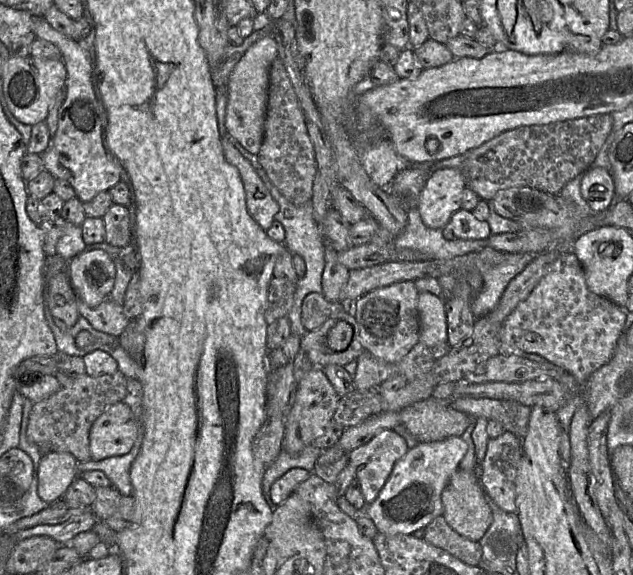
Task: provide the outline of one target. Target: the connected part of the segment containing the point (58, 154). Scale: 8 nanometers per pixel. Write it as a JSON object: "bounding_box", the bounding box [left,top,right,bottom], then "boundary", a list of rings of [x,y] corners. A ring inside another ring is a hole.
{"bounding_box":[32,16,121,203],"boundary":[[[32,16],[32,33],[60,50],[67,71],[65,100],[58,112],[56,133],[42,154],[43,169],[55,179],[66,180],[73,187],[76,198],[83,203],[89,202],[121,181],[119,164],[107,146],[103,102],[97,97],[92,84],[92,58],[76,40],[53,29],[44,17]]]}

